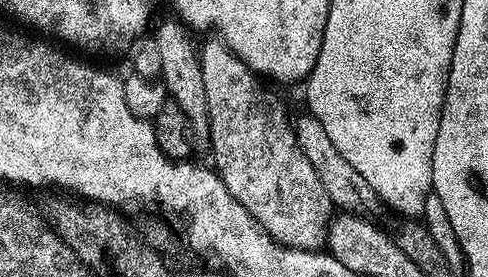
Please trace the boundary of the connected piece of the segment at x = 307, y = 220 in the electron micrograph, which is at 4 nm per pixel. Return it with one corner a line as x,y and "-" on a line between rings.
213,37
204,44
201,42
198,50
202,81
206,84
207,142
212,143
212,159
220,170
219,182
224,183
236,202
258,220
265,236
288,247
301,247
307,251
323,248
328,242
328,225
334,218
334,208
326,189
322,189
322,181
318,181
318,173
314,173
314,165
306,161
306,153
302,153
298,145
293,120
290,115
288,119
283,101
267,87
269,84
261,76
251,71
228,48
223,39

